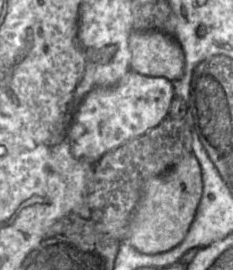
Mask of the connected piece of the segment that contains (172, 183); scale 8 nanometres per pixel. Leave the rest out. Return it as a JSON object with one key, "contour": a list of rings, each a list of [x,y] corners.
{"contour":[[[192,152],[163,174],[149,179],[144,185],[131,219],[126,242],[144,254],[158,254],[173,249],[187,235],[202,193],[201,166]]]}

